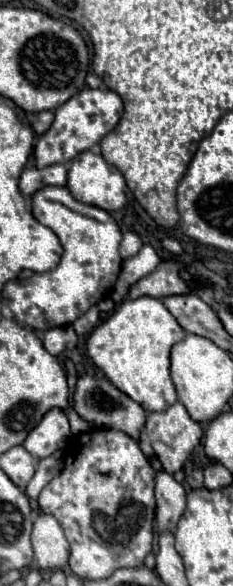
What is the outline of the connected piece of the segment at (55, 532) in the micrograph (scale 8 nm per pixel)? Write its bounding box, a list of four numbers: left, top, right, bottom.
[32,513,68,569]

